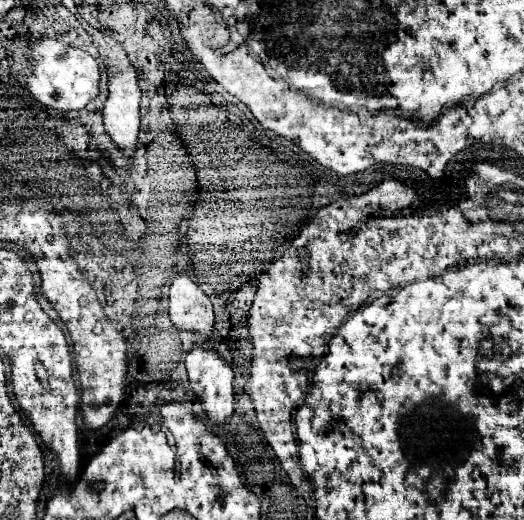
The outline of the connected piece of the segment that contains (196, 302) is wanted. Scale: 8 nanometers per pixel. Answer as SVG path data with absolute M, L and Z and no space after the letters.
M178 272L174 276L168 292L168 302L170 320L176 328L196 330L204 338L210 338L214 324L212 302L186 272Z

